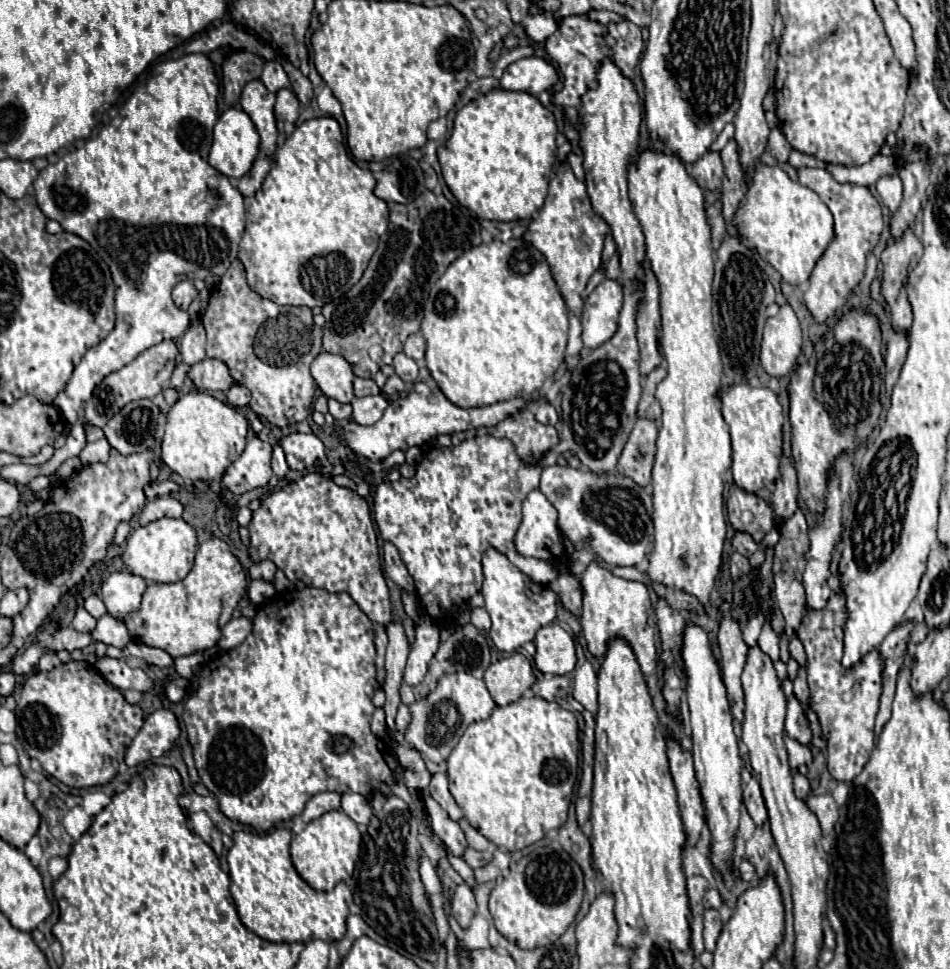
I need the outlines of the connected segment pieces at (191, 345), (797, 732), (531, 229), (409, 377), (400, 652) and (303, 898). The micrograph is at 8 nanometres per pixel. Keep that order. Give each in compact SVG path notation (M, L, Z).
M194 320L190 324L190 328L186 330L186 334L180 340L180 356L182 362L186 362L188 366L204 360L204 348L206 348L206 332L200 320Z
M794 694L786 700L786 708L788 708L788 712L786 712L786 724L784 724L786 734L790 738L798 740L802 746L810 746L812 732L810 732L804 708L802 708L802 704L798 702L798 698Z
M556 164L554 174L550 178L550 188L544 206L538 216L534 216L528 224L528 232L524 240L532 242L548 260L558 288L566 300L566 306L580 318L584 310L584 288L596 268L600 266L602 244L608 232L606 222L594 214L590 198L586 194L586 184L576 180L572 168L568 164Z
M400 352L400 354L394 356L394 370L408 384L416 382L416 378L418 378L418 366L416 366L416 362L412 358L408 358L404 352Z
M392 620L386 626L388 632L388 648L386 648L386 680L384 680L384 692L386 692L386 724L388 728L394 728L394 718L396 718L396 708L400 704L400 696L398 696L398 688L402 684L402 676L404 676L404 666L406 666L406 658L410 652L410 644L406 640L404 634L404 626L400 620Z
M284 828L272 830L266 836L252 834L252 832L236 832L234 846L228 850L228 866L230 866L230 894L236 906L236 912L244 926L266 938L270 942L310 942L310 940L324 940L334 942L342 940L346 934L346 918L349 915L349 906L353 903L353 893L343 882L336 885L330 892L318 892L310 888L296 872L290 860L290 840L292 834Z

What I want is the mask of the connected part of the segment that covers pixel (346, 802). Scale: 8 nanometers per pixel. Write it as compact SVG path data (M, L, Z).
M346 792L342 794L342 810L356 822L356 824L368 824L372 818L372 806L370 800L362 794Z

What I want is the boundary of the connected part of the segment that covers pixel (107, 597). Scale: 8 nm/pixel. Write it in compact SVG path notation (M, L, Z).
M114 570L102 582L102 600L114 618L124 618L126 614L138 610L142 594L146 590L146 580L130 570Z

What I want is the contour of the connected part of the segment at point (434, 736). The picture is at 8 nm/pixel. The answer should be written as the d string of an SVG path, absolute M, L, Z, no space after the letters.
M448 674L438 680L436 688L426 698L410 704L412 722L406 728L404 744L408 744L410 748L416 748L424 758L428 758L436 764L442 764L442 762L446 762L446 758L458 744L464 730L472 722L486 720L492 714L494 706L496 706L496 702L492 700L490 692L486 690L484 680L478 680L472 674Z

